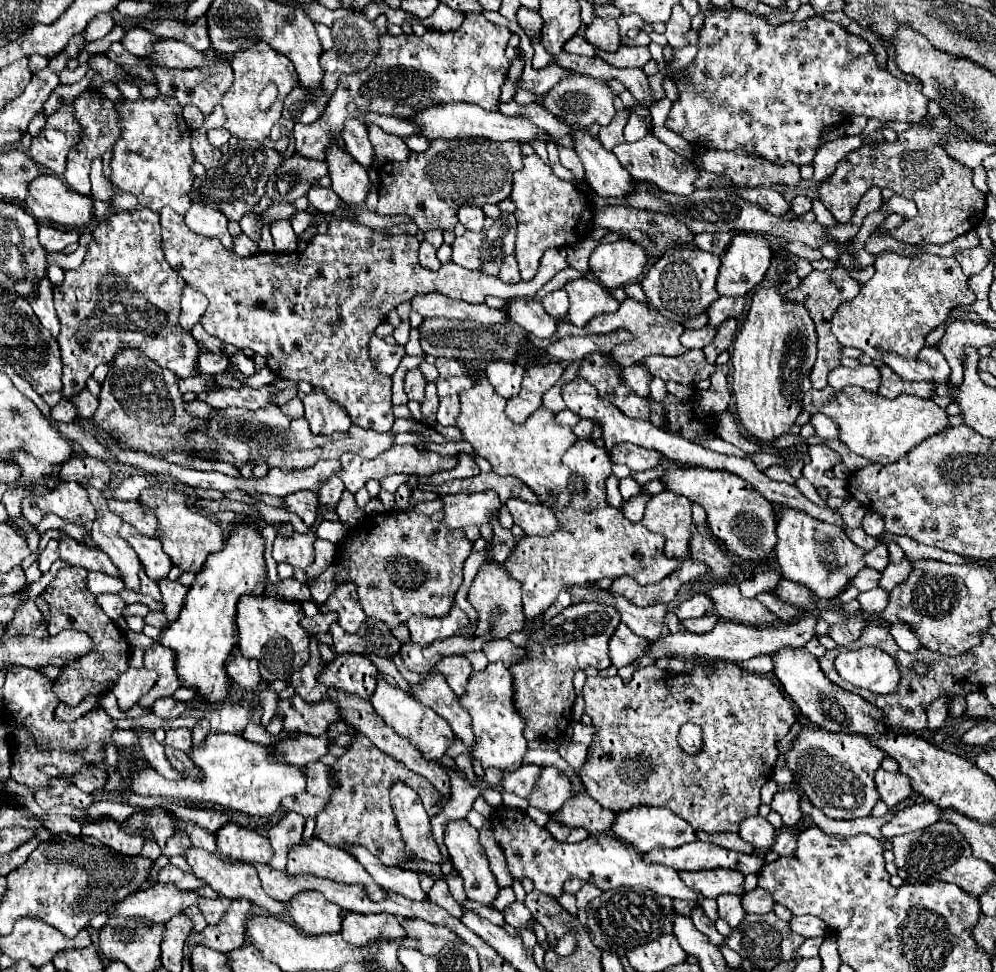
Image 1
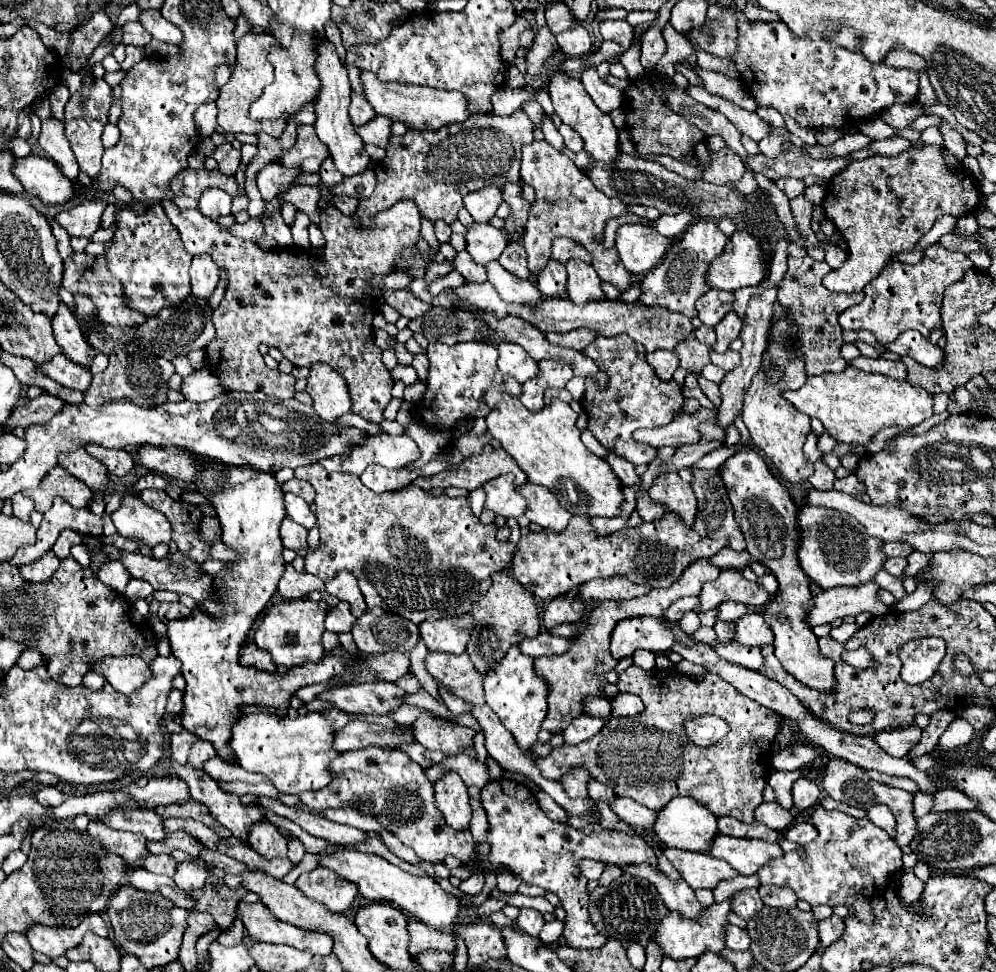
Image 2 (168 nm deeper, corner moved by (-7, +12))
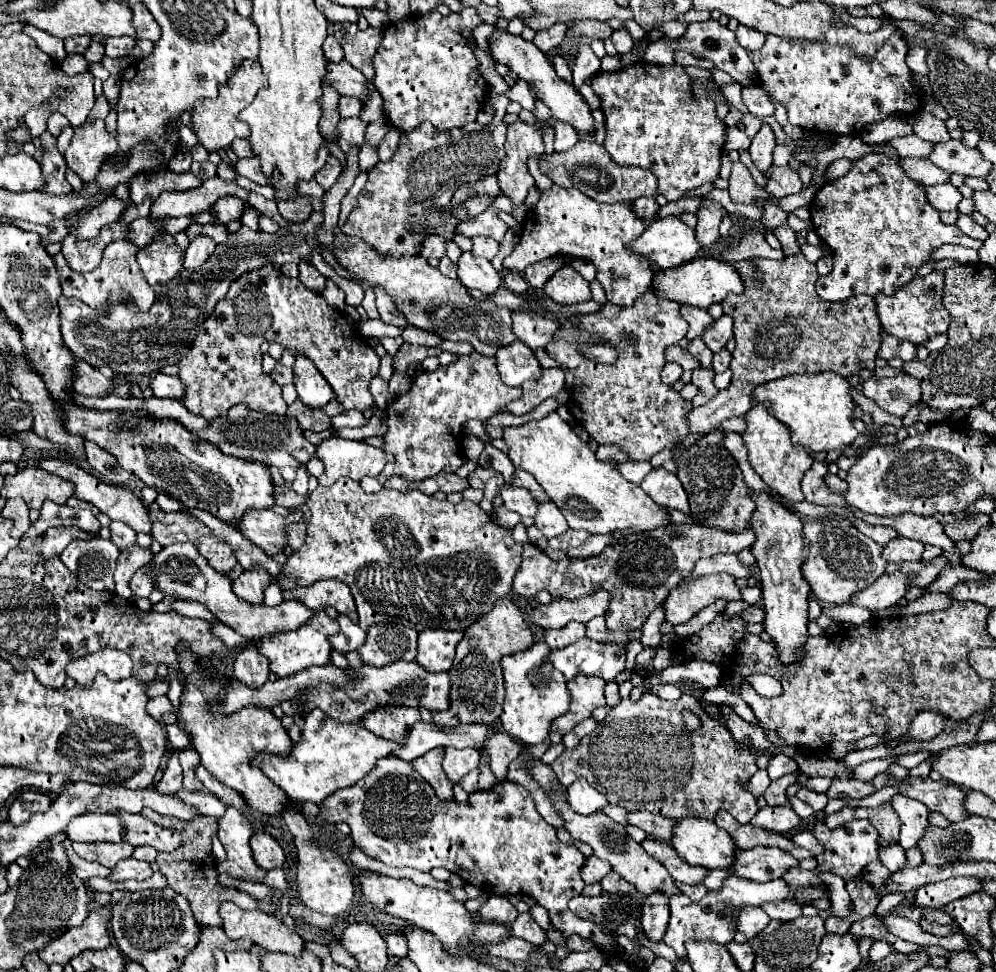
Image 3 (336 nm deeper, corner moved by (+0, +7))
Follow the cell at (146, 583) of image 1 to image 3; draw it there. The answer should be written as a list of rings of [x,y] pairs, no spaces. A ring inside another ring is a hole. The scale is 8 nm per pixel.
[[[111,521],[111,541],[117,547],[125,547],[125,545],[133,545],[137,539],[135,539],[135,531],[129,525],[121,521]]]

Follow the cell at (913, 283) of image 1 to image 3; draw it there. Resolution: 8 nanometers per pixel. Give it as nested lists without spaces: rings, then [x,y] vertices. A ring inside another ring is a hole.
[[[931,271],[925,277],[915,277],[911,283],[897,289],[897,293],[891,297],[877,295],[875,297],[877,315],[881,319],[883,331],[897,339],[907,339],[915,345],[921,345],[933,335],[945,333],[951,323],[951,317],[941,303],[941,295],[943,295],[943,271]]]

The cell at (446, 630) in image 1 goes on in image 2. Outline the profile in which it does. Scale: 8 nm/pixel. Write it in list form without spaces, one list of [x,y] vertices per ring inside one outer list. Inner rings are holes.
[[[472,614],[446,616],[446,620],[426,620],[420,624],[420,636],[428,650],[462,654],[470,640],[470,630],[474,626]]]

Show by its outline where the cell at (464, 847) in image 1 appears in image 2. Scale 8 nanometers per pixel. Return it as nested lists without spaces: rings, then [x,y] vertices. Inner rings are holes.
[[[454,772],[446,774],[440,782],[436,782],[434,788],[434,802],[444,816],[444,822],[454,830],[468,830],[472,820],[472,806],[460,776]]]

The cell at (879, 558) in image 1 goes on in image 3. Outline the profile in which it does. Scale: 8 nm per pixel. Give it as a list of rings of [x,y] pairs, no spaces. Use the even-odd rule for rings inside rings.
[[[895,537],[891,539],[885,549],[883,549],[883,557],[887,561],[893,563],[905,563],[905,561],[919,561],[921,555],[925,551],[925,545],[921,541],[915,539],[907,539],[907,537]]]

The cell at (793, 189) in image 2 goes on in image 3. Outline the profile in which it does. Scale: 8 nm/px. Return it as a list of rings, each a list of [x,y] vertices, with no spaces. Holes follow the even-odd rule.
[[[771,165],[771,177],[767,179],[765,189],[769,193],[773,193],[775,197],[787,197],[787,195],[799,193],[803,189],[803,183],[799,179],[799,173],[795,169],[791,169],[789,165],[785,165],[785,167]]]

